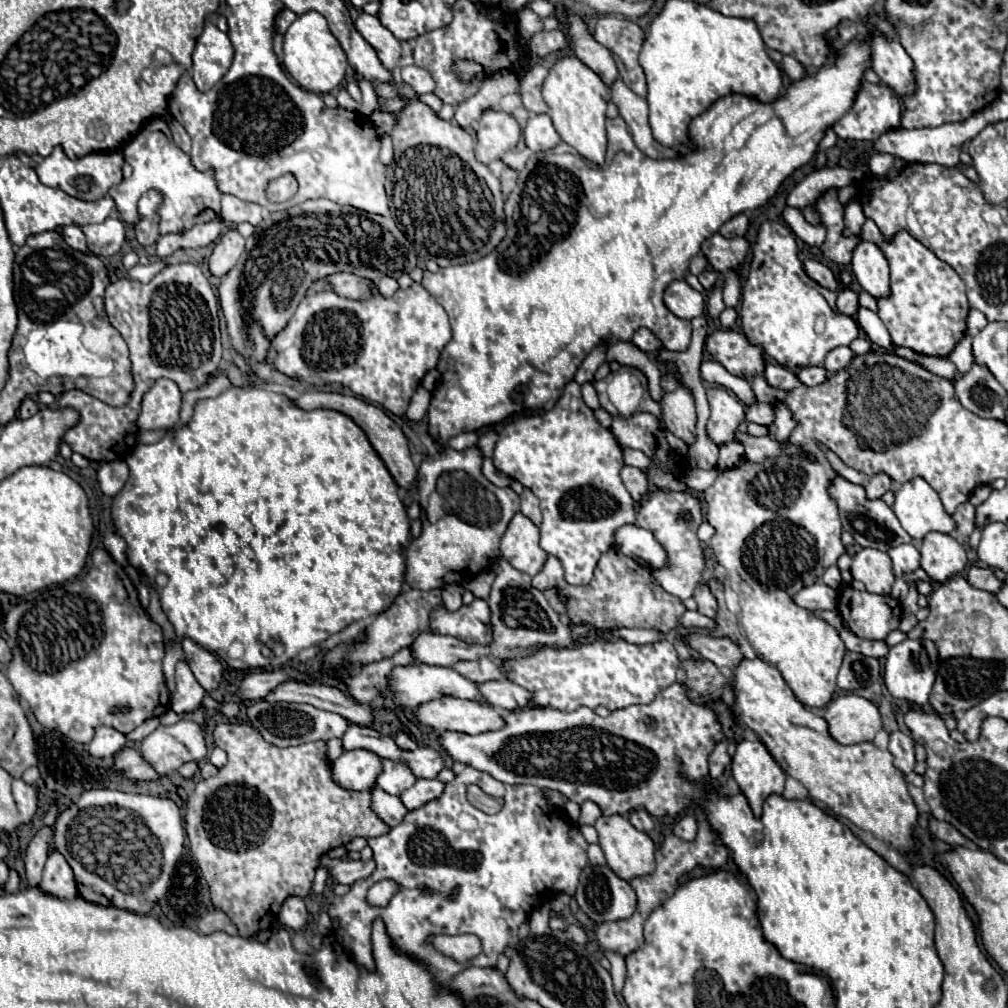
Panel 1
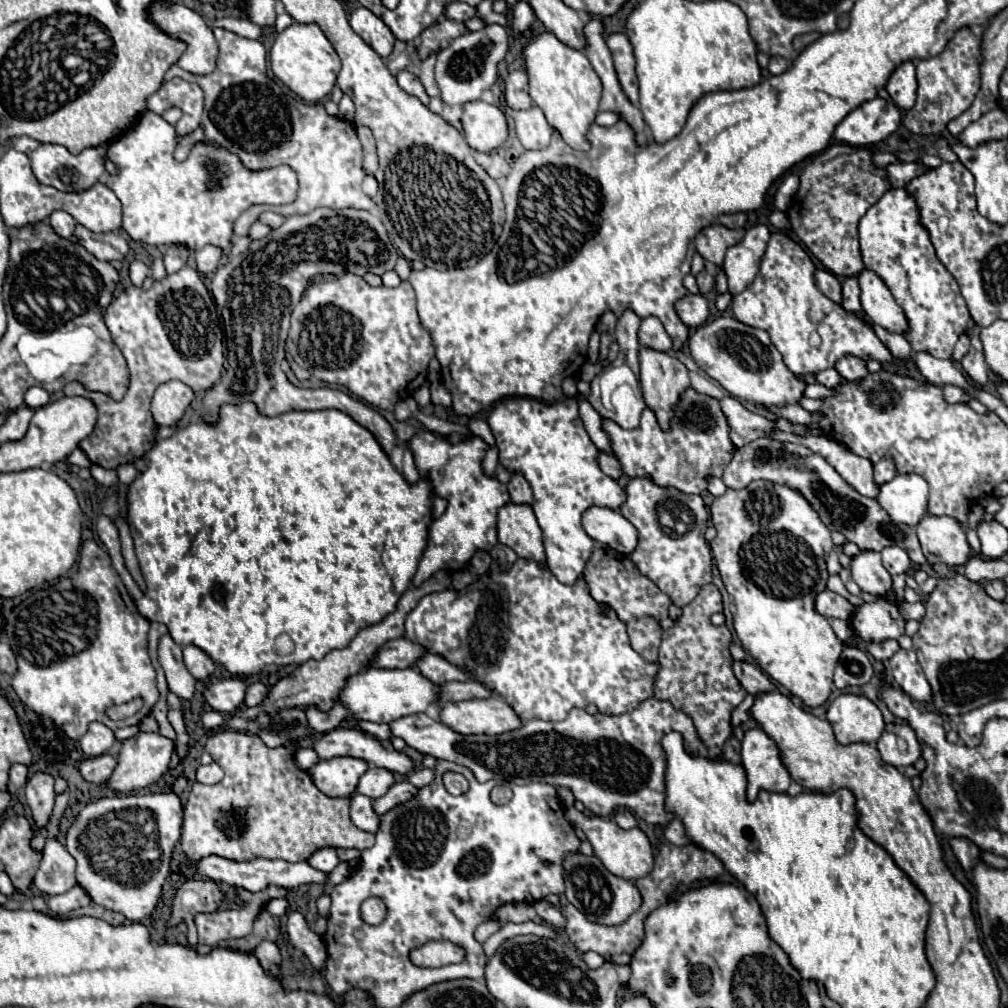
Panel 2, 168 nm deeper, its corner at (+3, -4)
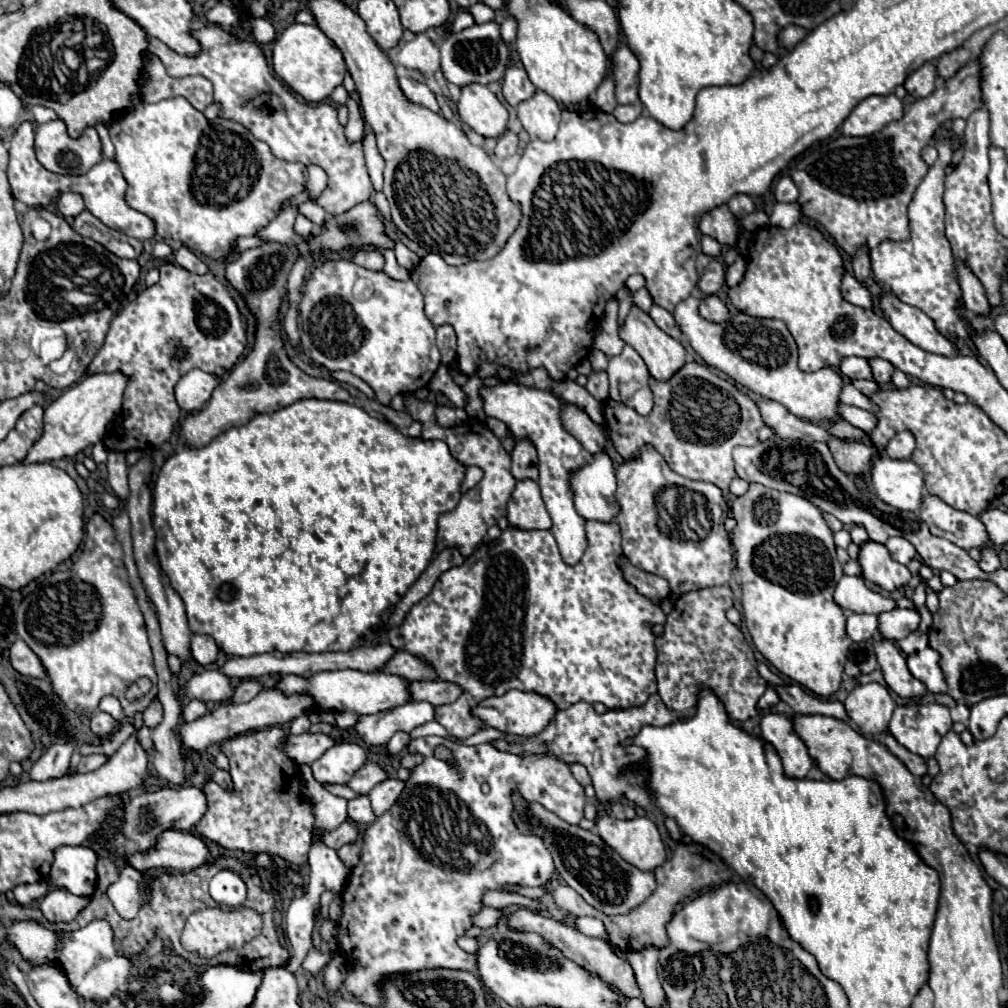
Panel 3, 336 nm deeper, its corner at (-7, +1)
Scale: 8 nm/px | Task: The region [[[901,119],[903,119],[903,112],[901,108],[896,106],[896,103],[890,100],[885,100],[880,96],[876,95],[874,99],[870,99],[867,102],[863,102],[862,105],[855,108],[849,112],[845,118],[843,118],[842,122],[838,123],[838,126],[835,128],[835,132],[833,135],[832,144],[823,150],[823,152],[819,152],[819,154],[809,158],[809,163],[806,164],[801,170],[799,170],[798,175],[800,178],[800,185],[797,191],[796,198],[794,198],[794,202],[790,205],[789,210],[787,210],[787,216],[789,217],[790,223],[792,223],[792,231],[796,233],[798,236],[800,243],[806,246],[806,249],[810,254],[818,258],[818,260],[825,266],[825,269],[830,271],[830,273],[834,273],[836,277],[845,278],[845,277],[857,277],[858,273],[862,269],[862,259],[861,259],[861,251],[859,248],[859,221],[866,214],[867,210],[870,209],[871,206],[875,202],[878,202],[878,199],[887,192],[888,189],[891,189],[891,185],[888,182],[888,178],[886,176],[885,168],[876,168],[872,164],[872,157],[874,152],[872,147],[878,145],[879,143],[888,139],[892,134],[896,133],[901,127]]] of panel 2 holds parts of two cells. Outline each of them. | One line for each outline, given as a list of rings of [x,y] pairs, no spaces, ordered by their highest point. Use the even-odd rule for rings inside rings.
[[[876,95],[849,112],[838,123],[834,142],[872,148],[888,139],[901,127],[903,112],[896,103]]]
[[[832,142],[828,147],[823,150],[823,152],[819,152],[819,154],[809,158],[809,163],[806,164],[801,170],[799,170],[798,175],[800,178],[800,185],[797,191],[796,198],[794,198],[794,202],[790,205],[789,210],[787,210],[787,216],[789,217],[790,223],[792,223],[792,231],[796,233],[798,236],[800,243],[806,246],[806,249],[810,254],[818,258],[818,260],[825,266],[825,269],[830,271],[830,273],[834,273],[836,277],[845,278],[845,277],[857,277],[858,273],[862,269],[862,259],[861,259],[861,251],[859,248],[859,221],[866,214],[867,210],[870,209],[871,206],[875,202],[878,202],[878,199],[887,192],[888,189],[891,189],[891,185],[888,182],[888,178],[886,176],[885,168],[876,168],[872,164],[872,157],[874,152],[872,148],[869,147],[857,147],[850,146],[844,143]]]

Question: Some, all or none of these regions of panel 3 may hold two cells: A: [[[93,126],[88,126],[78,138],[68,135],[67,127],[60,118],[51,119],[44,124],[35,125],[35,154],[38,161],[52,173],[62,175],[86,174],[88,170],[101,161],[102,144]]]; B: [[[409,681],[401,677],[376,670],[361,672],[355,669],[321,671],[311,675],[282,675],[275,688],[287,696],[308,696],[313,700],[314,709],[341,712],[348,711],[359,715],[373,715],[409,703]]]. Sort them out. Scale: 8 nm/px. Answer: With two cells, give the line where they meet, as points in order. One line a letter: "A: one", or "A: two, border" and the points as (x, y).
A: one
B: one

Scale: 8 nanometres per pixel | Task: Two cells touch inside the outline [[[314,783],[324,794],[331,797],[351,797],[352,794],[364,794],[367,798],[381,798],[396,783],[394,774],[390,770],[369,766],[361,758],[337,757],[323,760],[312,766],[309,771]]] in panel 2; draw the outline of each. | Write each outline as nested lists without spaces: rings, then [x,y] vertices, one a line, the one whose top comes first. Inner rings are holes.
[[[337,757],[318,762],[309,774],[324,794],[331,797],[351,797],[358,789],[361,776],[369,770],[361,758]]]
[[[370,766],[358,782],[357,794],[364,794],[367,798],[381,798],[396,783],[394,774],[390,770]]]

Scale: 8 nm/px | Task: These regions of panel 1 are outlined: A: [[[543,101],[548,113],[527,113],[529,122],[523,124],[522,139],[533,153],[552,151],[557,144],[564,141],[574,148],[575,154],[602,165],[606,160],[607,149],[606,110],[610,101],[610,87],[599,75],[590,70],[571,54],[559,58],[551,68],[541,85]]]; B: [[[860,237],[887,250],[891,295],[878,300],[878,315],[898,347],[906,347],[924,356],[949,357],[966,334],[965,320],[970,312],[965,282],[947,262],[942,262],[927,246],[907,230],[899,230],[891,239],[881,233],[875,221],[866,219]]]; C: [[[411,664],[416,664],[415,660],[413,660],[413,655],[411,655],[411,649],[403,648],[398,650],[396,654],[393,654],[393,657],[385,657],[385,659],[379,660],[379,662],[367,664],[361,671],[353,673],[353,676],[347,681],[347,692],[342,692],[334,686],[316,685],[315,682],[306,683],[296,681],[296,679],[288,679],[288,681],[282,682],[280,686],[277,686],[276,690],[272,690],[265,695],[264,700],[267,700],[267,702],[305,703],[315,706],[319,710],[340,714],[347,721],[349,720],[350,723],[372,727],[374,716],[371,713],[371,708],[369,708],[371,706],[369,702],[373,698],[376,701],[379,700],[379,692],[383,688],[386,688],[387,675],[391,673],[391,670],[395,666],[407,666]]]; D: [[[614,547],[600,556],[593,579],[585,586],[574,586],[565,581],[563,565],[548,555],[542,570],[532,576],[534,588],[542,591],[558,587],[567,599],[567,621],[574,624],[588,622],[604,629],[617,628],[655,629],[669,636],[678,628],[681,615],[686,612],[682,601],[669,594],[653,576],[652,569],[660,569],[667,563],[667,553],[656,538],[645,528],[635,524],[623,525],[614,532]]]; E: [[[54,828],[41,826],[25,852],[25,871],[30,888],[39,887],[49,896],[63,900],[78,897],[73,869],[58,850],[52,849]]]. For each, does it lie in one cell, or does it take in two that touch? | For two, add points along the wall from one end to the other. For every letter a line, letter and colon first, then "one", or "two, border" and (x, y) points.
A: two, border (548, 113), (547, 115), (562, 140)
B: one
C: two, border (345, 692), (356, 702), (368, 706)
D: two, border (615, 546), (623, 554), (651, 569)
E: two, border (51, 848), (43, 866), (39, 886)

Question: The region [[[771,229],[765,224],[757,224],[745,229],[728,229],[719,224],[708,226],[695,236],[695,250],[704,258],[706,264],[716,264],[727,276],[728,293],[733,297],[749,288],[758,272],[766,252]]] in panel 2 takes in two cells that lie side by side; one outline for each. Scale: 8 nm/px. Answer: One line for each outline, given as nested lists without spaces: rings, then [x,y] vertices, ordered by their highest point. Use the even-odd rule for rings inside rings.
[[[760,223],[745,228],[743,240],[726,251],[720,269],[727,276],[728,293],[733,297],[749,288],[758,276],[771,231]]]
[[[719,224],[708,226],[695,236],[695,250],[704,258],[706,264],[716,264],[716,269],[723,266],[725,253],[736,246],[745,235],[745,229],[728,229]]]

